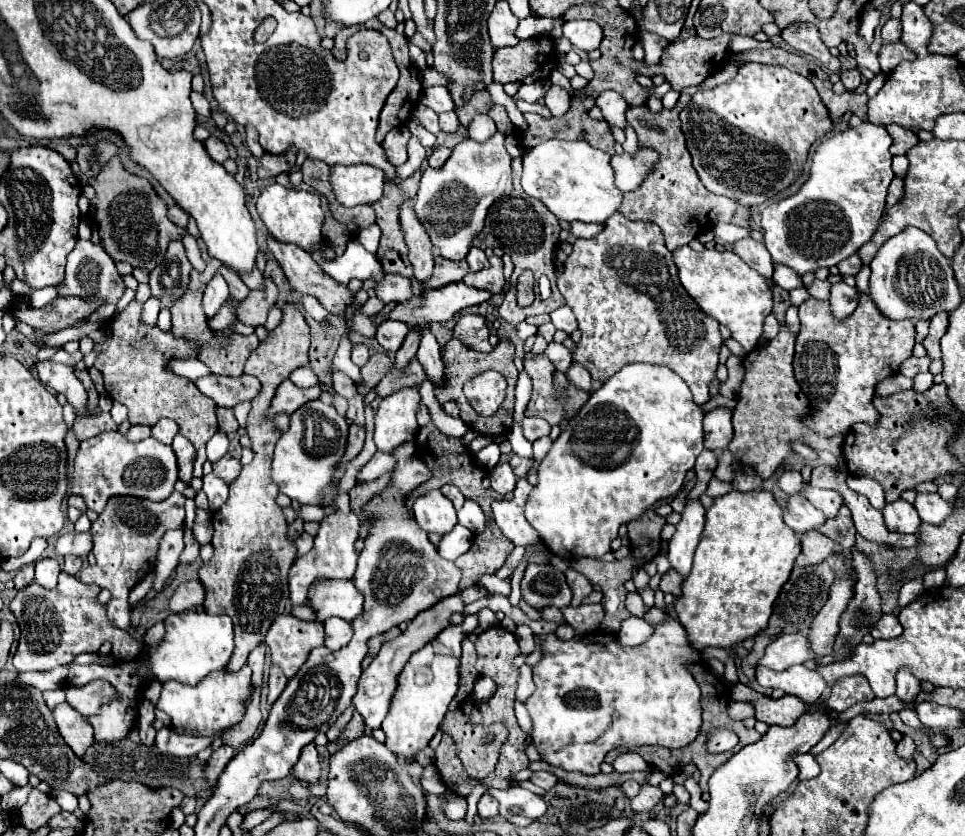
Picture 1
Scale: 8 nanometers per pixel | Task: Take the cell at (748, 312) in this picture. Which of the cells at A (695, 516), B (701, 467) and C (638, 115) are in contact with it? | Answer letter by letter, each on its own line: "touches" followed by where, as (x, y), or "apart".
A: apart
B: apart
C: touches (680, 246)

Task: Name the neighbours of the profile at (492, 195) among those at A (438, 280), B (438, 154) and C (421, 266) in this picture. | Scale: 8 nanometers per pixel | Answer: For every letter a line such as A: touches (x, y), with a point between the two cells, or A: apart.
A: touches (449, 258)
B: touches (443, 164)
C: touches (424, 224)

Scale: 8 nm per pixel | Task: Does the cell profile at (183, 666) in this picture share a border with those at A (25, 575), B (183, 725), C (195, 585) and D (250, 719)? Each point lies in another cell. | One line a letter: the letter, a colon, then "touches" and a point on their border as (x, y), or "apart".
A: apart
B: touches (196, 683)
C: touches (188, 610)
D: apart

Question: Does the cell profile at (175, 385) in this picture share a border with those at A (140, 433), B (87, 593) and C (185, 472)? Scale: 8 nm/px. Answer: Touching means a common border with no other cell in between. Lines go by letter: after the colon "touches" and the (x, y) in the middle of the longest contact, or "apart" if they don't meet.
A: touches (140, 424)
B: apart
C: touches (194, 450)

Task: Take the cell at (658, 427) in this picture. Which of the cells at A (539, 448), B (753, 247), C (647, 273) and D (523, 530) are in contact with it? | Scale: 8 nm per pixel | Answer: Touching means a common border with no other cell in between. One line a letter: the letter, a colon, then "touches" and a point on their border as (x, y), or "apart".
A: touches (546, 453)
B: apart
C: touches (661, 365)
D: touches (526, 518)

